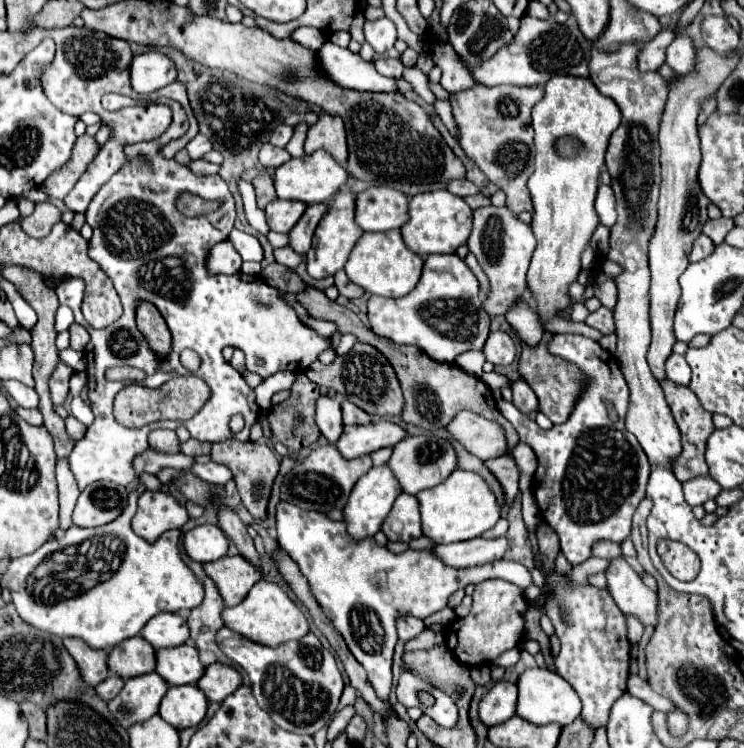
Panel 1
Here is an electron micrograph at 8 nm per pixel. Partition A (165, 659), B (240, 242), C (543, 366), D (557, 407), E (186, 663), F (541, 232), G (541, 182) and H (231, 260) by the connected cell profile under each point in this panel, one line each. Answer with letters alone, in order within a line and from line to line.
A E
B
C D
F G
H

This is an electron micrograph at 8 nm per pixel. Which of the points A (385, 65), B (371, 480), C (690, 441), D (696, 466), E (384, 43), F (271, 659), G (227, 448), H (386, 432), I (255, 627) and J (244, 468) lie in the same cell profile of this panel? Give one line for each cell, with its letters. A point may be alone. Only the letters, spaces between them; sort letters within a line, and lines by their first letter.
A
B
C D
E
F
G J
H
I

